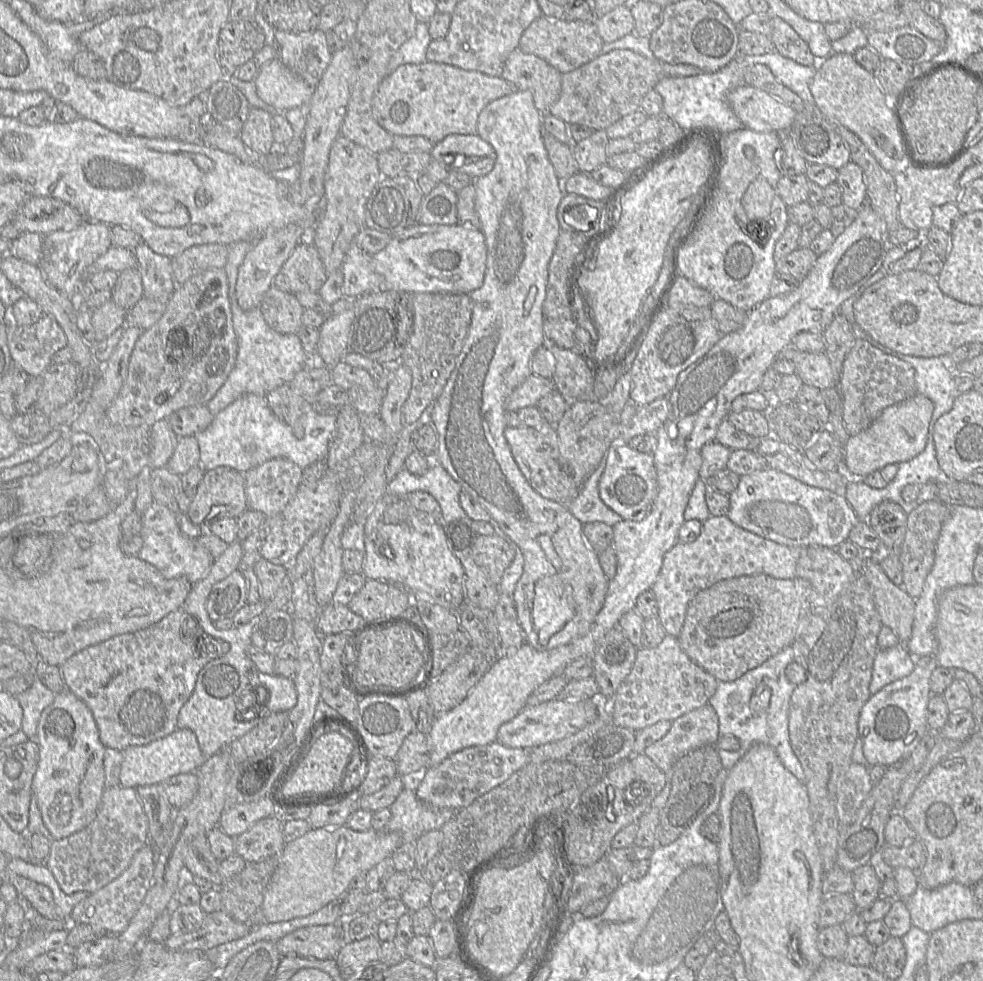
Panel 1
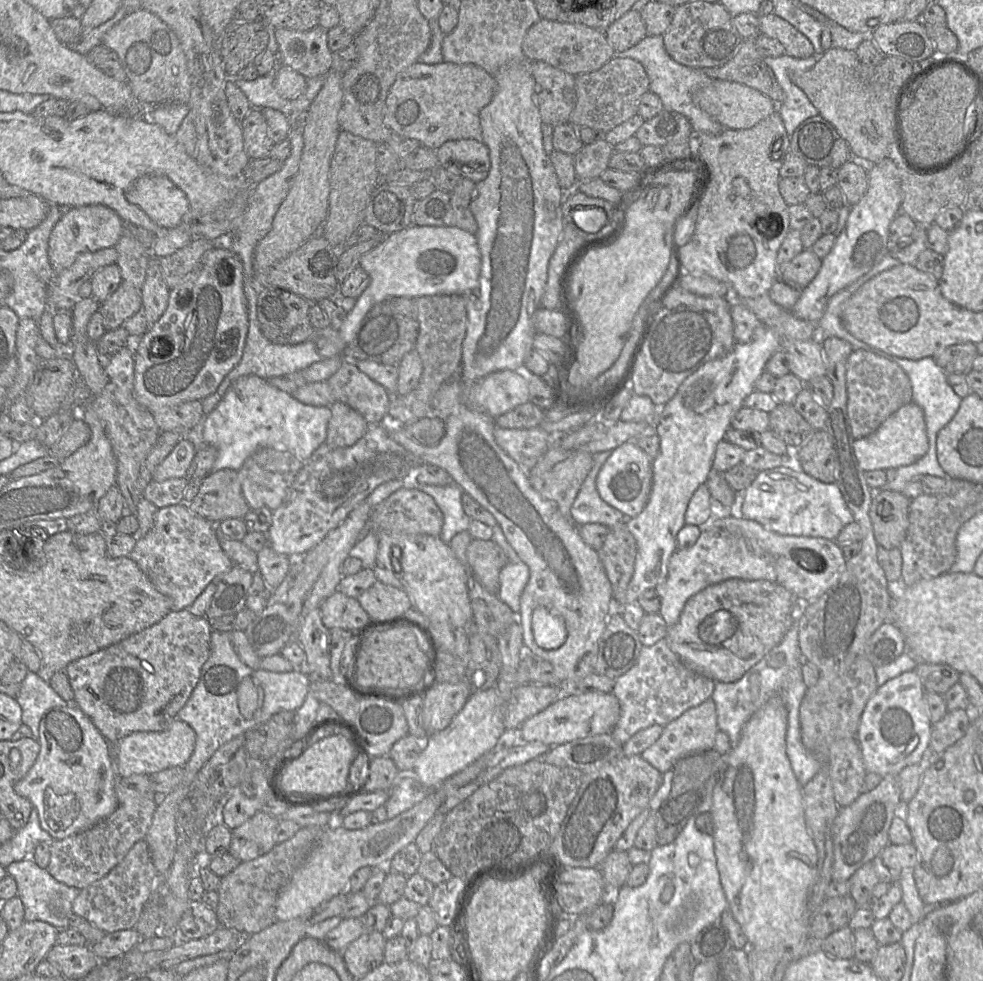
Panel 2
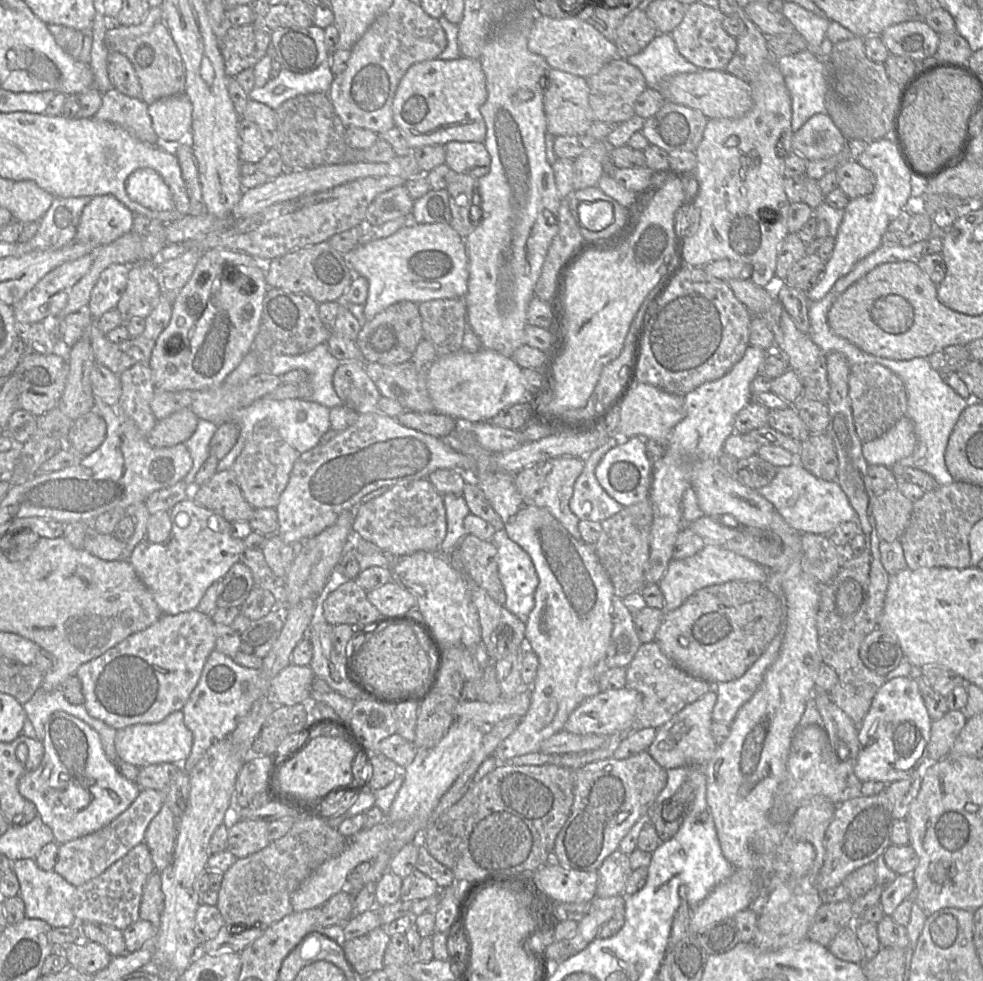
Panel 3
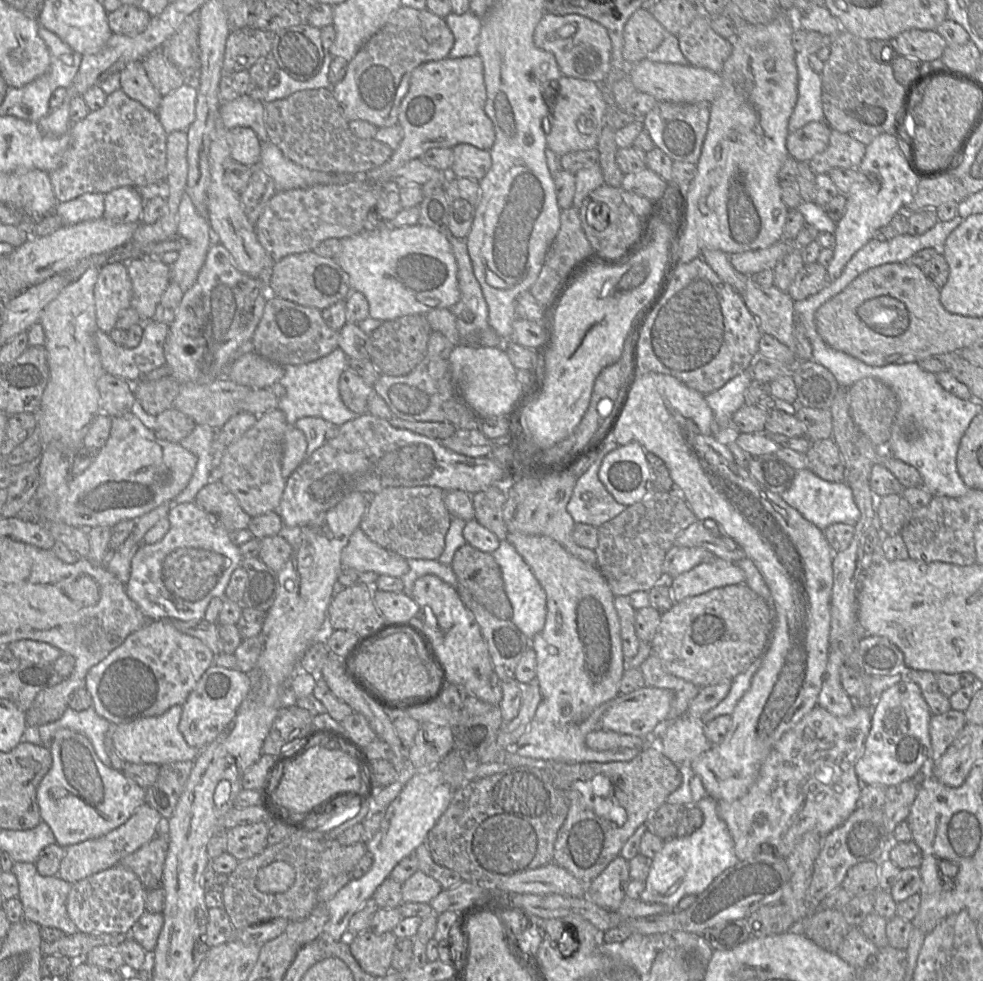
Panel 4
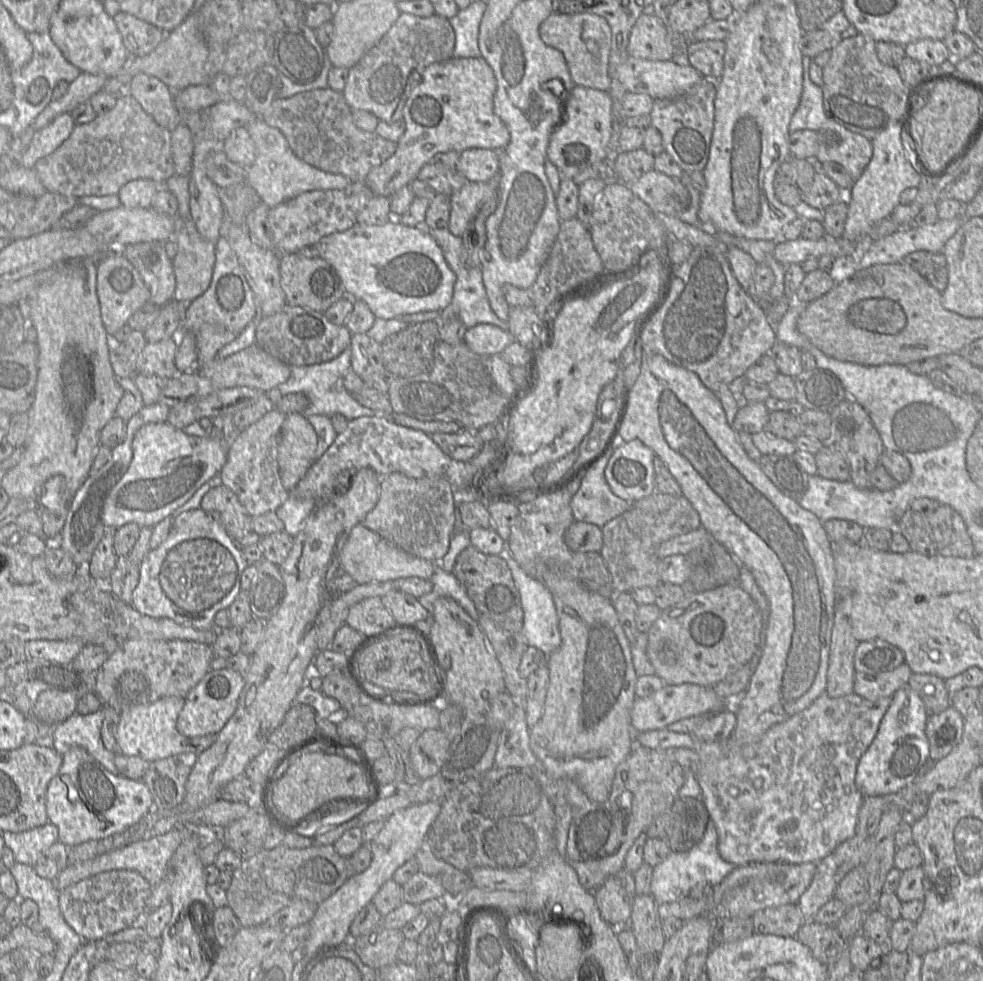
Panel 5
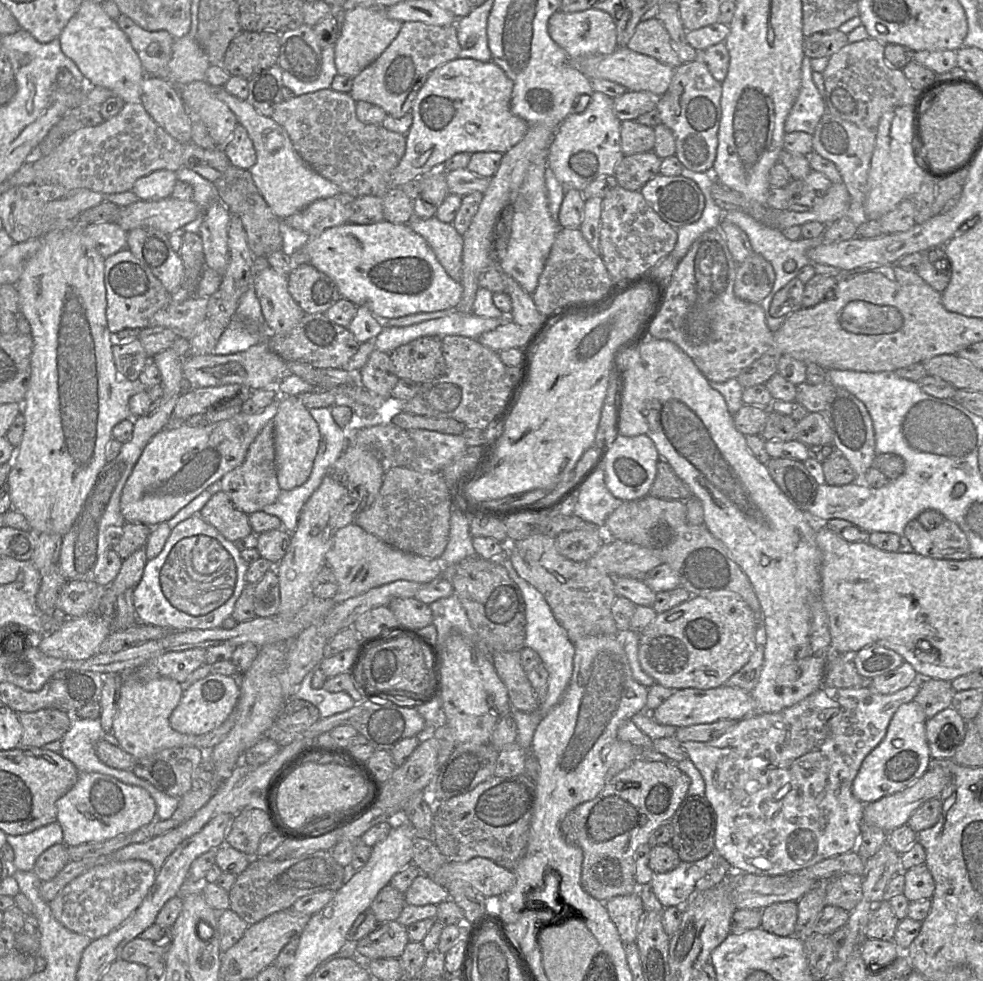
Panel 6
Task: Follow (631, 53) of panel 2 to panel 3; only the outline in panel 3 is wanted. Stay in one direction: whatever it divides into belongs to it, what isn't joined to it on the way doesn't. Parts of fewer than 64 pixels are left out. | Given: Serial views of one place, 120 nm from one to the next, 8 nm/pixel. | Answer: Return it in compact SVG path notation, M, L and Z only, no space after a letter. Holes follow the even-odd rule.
M658 33L641 52L625 60L642 72L648 88L659 92L663 79L699 70L680 54L671 34Z

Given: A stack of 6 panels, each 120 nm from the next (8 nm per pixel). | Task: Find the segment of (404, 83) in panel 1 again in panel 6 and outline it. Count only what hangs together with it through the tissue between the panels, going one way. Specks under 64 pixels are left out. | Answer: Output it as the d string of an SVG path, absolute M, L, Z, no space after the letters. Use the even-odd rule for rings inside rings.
M456 58L431 71L413 102L412 124L406 134L405 153L392 171L389 190L397 189L415 178L424 177L440 169L443 163L461 152L499 152L504 154L526 134L529 125L514 115L510 109L513 82L494 62L482 62L472 58Z

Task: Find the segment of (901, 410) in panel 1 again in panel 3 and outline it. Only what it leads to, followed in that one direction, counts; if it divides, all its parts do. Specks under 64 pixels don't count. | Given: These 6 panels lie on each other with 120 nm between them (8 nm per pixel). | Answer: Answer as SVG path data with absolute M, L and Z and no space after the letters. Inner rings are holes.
M907 416L899 419L879 438L862 445L862 453L869 466L892 467L913 454L917 445L915 428Z

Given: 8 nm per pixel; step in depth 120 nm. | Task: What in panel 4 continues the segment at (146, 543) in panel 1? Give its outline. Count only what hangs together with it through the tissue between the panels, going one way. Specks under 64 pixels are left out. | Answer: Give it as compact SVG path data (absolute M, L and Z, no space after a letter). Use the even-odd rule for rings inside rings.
M195 502L174 504L168 519L170 528L157 543L142 543L131 561L130 579L126 585L129 598L138 606L147 620L179 619L195 621L204 619L205 611L214 597L224 597L232 573L241 565L240 547L230 538L230 532L218 518L205 512Z

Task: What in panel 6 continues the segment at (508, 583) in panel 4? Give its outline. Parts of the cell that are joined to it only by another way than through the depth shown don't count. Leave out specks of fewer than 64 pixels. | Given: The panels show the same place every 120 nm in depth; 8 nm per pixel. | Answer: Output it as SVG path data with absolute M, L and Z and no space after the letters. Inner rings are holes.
M506 556L501 560L510 578L521 590L526 608L526 637L524 646L536 651L545 668L548 671L548 690L543 702L540 703L539 712L542 717L548 713L561 700L568 687L572 673L575 655L574 644L568 638L565 629L557 622L553 612L544 596L526 580L521 578L513 567L510 559Z

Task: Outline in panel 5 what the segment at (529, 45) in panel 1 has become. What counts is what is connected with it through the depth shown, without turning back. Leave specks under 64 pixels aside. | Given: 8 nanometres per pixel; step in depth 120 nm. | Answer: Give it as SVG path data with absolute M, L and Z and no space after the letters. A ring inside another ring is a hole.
M552 12L539 26L539 36L550 47L564 55L572 80L576 85L608 92L608 70L611 29L607 20L591 13L562 14Z

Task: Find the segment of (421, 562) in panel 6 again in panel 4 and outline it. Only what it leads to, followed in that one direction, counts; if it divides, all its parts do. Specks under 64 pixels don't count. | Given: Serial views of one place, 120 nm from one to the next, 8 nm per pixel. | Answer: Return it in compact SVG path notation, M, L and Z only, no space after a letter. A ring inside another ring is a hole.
M360 527L352 533L342 550L341 561L343 566L354 568L359 573L372 571L378 575L402 577L409 571L407 559L371 541Z

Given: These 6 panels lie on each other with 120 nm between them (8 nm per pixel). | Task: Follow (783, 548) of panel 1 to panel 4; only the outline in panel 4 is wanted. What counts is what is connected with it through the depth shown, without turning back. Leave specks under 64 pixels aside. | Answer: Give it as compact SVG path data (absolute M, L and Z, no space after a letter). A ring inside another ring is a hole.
M715 557L669 580L671 598L678 603L715 588L743 584L745 579L745 573L736 563Z

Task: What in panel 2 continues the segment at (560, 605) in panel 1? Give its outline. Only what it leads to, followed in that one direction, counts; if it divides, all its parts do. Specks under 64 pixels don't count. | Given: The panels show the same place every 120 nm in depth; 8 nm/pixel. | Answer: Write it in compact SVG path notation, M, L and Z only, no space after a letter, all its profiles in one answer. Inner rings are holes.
M538 606L532 614L532 629L537 645L544 649L559 648L566 640L564 619L552 614L544 606Z

